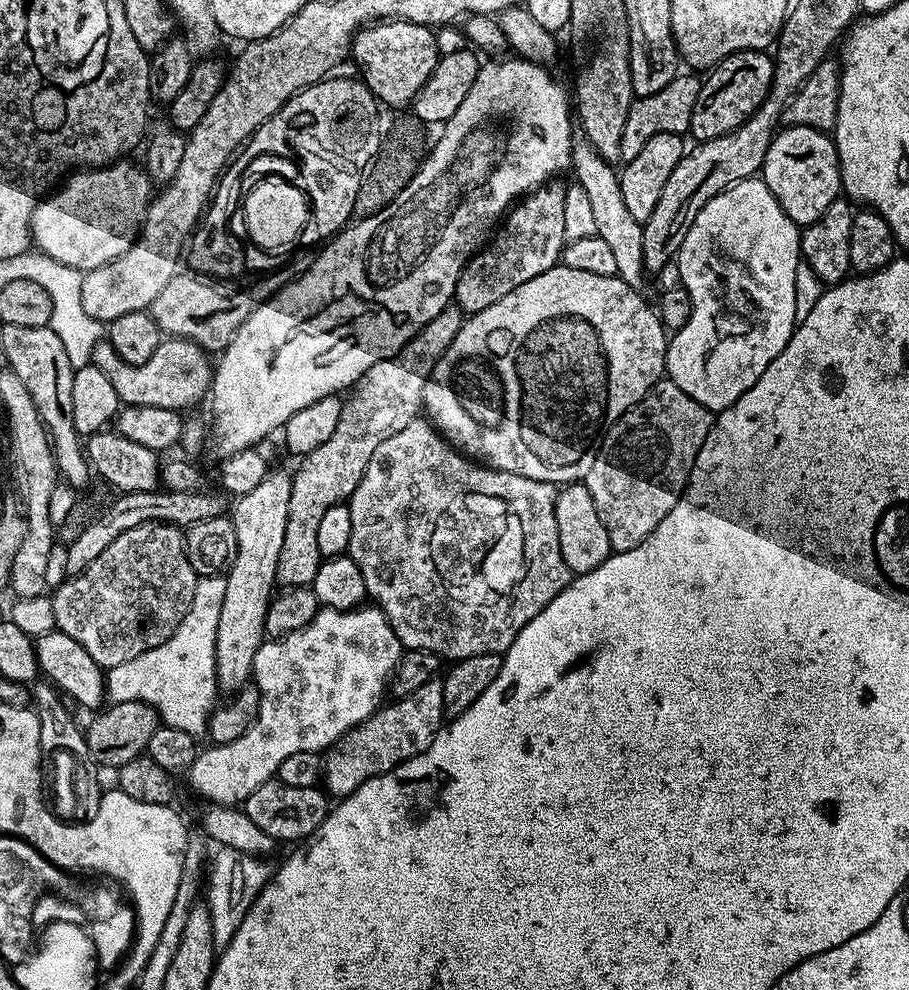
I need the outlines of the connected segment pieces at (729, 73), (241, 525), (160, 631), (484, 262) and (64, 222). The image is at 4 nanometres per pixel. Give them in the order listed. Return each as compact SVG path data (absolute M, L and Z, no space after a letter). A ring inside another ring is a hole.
M767 51L735 52L721 60L707 73L700 85L698 102L694 102L694 114L690 118L688 132L693 141L699 142L724 136L742 126L758 110L758 106L768 97L772 86L772 66L774 60Z
M269 471L254 490L235 501L230 512L234 534L238 537L238 558L234 558L234 566L230 566L226 574L226 595L222 601L222 615L218 617L218 638L214 646L216 686L224 694L249 687L254 654L258 654L266 639L266 614L274 599L272 588L277 587L278 554L282 550L282 538L286 538L291 485L292 477L287 471Z
M163 521L142 523L120 534L86 570L65 579L53 591L55 627L74 638L103 670L124 665L166 642L189 610L199 580L185 553L184 537L181 529Z
M553 178L541 188L517 199L495 229L487 245L480 249L467 264L456 283L455 307L465 314L475 314L494 306L506 294L518 290L530 278L538 278L546 270L561 263L564 251L566 194L565 185Z
M128 162L73 171L67 177L69 180L53 196L48 196L45 200L43 197L32 211L33 245L50 258L54 258L54 262L74 266L83 273L94 270L98 266L106 266L106 262L114 262L114 258L126 254L126 250L130 250L130 246L140 235L144 212L148 209L154 188L143 167L135 168L132 164L124 163Z

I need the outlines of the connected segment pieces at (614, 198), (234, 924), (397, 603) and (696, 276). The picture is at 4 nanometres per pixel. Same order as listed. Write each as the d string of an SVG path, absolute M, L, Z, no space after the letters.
M578 140L573 143L571 171L574 170L575 181L582 186L589 196L590 206L593 209L594 226L596 235L609 244L616 259L618 270L616 275L626 281L632 288L641 287L642 278L645 277L645 270L642 264L642 234L643 225L638 223L636 218L631 217L630 210L623 201L619 175L609 161L604 160L596 150L585 140Z
M220 848L217 853L216 861L213 864L211 861L210 871L206 876L206 896L208 892L206 903L210 914L210 926L214 930L212 942L217 949L222 950L228 945L230 938L238 934L238 926L242 926L246 914L252 908L252 903L271 880L274 868L273 865L268 865L267 859L247 856L233 848Z
M417 418L410 422L410 426L406 426L403 430L398 430L398 434L393 434L391 438L386 438L386 442L382 442L382 446L378 446L378 450L374 450L374 458L370 458L370 466L366 466L366 474L362 478L362 482L358 482L358 486L354 490L351 500L347 501L350 510L350 522L352 523L352 533L350 534L350 546L347 555L358 566L358 570L362 570L362 578L366 582L366 590L368 596L373 600L375 607L383 612L384 617L390 622L390 626L394 630L394 634L400 640L401 645L405 649L415 650L417 652L435 652L441 658L447 658L449 661L455 662L465 660L474 654L494 654L505 653L508 647L514 642L514 638L518 638L518 634L522 631L530 621L537 616L551 600L558 595L561 590L568 587L569 580L573 579L574 574L566 566L566 562L562 562L562 550L558 546L558 522L556 521L556 497L558 495L557 485L546 482L545 480L535 480L534 478L526 478L518 474L510 474L509 472L501 472L499 468L485 466L483 463L477 462L475 459L469 458L463 451L457 450L427 419Z
M762 178L743 180L730 186L725 192L720 192L714 198L710 198L710 202L706 202L706 206L702 206L702 210L698 210L690 230L686 230L686 238L682 242L680 252L675 260L678 269L681 270L681 285L690 294L692 309L686 326L682 326L680 332L671 333L664 366L667 379L676 383L678 390L686 390L686 394L690 394L690 398L694 398L694 402L706 406L713 414L718 414L734 402L738 402L738 398L742 398L742 394L746 394L746 390L750 390L754 386L754 382L758 382L758 378L762 378L766 366L770 366L770 362L774 362L774 358L778 358L778 354L782 354L782 350L788 345L796 330L798 323L798 312L796 316L796 271L802 268L800 234L801 229L784 213L782 206L778 206L774 194L770 194L770 190Z

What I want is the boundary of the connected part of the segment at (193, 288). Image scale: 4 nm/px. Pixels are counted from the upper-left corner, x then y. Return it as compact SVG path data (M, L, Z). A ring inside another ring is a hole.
M300 250L296 256L295 270L280 266L269 271L263 277L265 280L260 280L253 286L253 300L244 292L238 293L237 296L224 296L222 289L215 288L215 283L209 282L199 275L177 274L174 278L170 278L170 282L166 282L165 288L158 293L158 298L154 298L150 309L152 317L154 322L158 322L161 333L165 337L189 340L209 354L219 354L234 338L234 334L240 329L242 322L246 322L246 318L254 307L254 301L263 302L272 299L275 293L282 291L290 281L295 280L298 273L310 270L313 259L311 251Z

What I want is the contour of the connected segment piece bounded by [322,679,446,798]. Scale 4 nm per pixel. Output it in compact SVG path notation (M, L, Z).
M439 679L426 682L426 686L418 686L414 694L401 696L391 702L393 704L385 703L377 708L370 718L351 728L323 753L322 784L329 797L349 796L358 790L358 786L362 786L362 782L386 774L402 762L424 752L445 723L444 685Z

